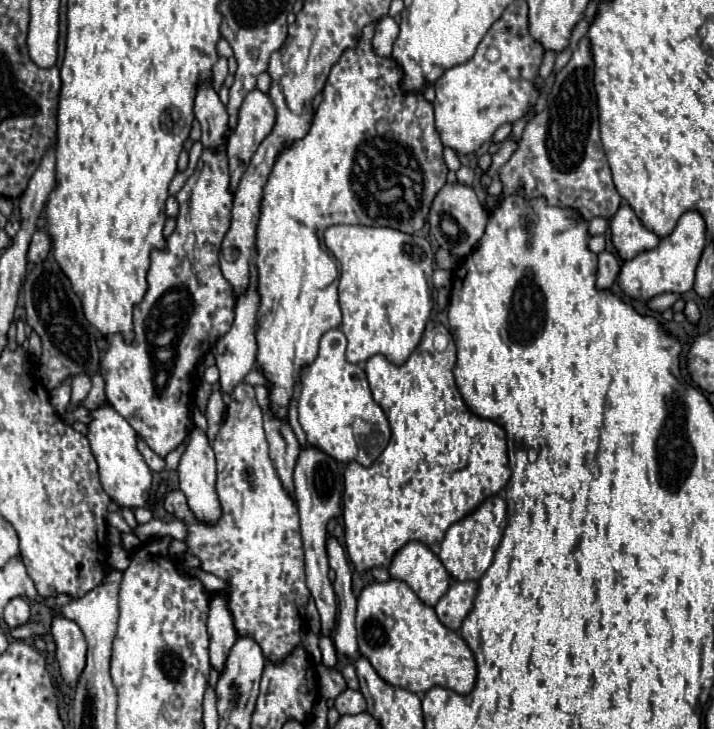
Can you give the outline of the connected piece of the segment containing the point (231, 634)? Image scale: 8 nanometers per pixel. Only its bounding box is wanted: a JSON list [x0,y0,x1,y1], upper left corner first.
[207,596,237,670]

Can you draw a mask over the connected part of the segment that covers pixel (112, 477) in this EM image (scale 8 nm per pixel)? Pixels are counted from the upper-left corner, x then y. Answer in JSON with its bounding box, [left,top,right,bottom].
[87,404,153,508]

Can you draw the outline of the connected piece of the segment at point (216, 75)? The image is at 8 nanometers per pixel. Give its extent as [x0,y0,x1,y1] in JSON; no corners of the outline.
[213,57,229,93]

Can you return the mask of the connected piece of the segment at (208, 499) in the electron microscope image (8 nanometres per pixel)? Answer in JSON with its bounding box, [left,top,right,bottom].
[177,428,221,526]

